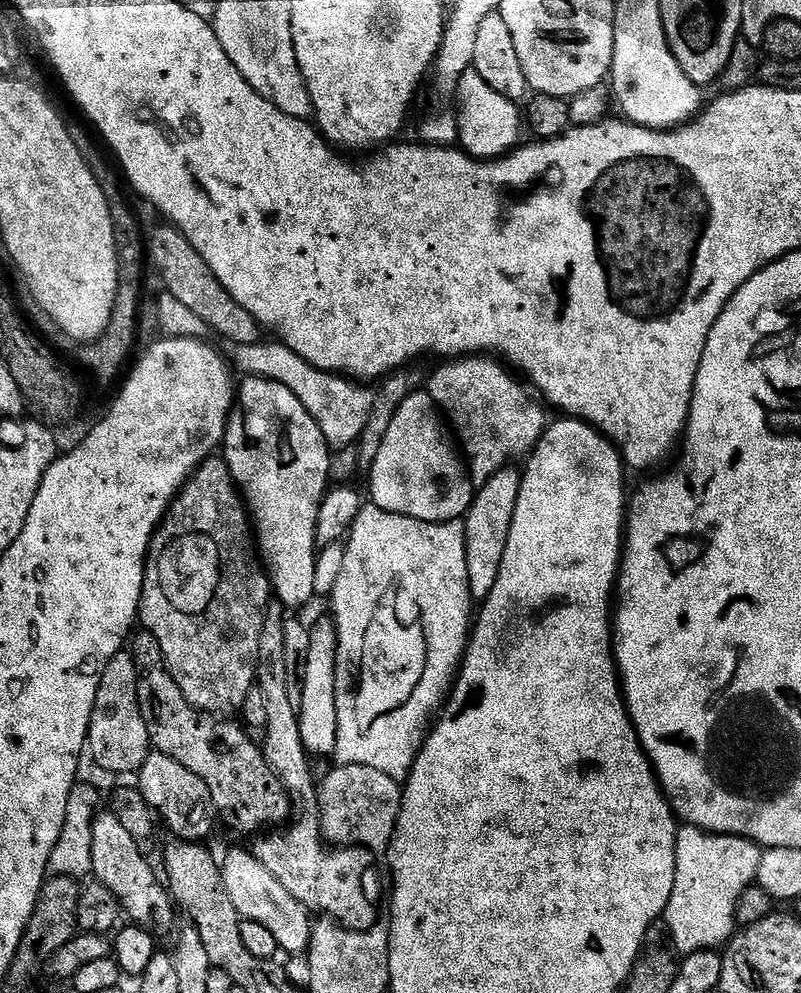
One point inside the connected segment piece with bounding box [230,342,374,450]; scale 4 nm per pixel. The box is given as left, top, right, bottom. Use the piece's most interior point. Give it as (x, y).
(341, 406)

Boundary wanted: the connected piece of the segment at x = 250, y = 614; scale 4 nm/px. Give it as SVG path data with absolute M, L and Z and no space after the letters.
M209 458L192 473L191 478L180 489L164 519L160 521L160 527L152 536L152 544L148 548L148 562L144 565L144 589L140 599L139 623L143 631L148 632L158 642L161 654L164 655L164 666L174 678L174 682L182 690L182 694L188 703L197 712L207 712L217 718L228 718L235 708L240 708L248 700L248 695L253 695L256 684L256 663L258 658L258 642L262 638L264 629L264 617L268 614L268 606L273 599L272 585L264 571L261 561L258 559L258 548L254 543L254 528L250 523L246 505L237 489L236 481L232 479L228 463L223 458Z

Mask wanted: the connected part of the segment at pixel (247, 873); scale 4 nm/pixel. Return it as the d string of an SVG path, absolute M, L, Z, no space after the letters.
M251 851L230 853L225 860L222 860L222 871L224 874L226 894L230 894L230 902L240 917L266 926L266 930L270 930L270 934L274 934L277 949L281 953L307 953L308 944L312 940L312 929L314 927L313 921L308 921L310 919L309 913L256 860L255 855Z

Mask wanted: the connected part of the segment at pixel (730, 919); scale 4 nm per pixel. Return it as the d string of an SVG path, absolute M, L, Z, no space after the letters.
M691 826L677 831L676 877L666 913L677 953L716 950L727 945L738 928L736 900L755 881L761 855L760 845L741 836L718 836Z

